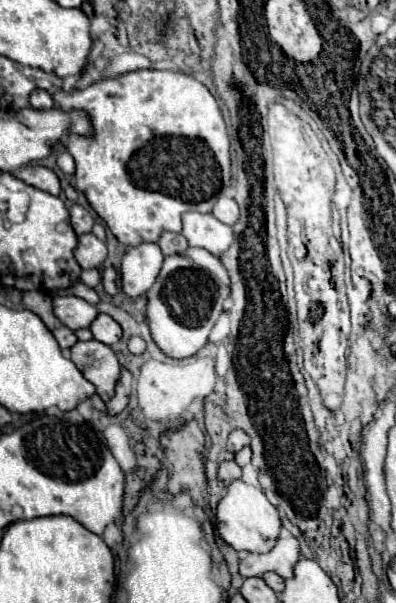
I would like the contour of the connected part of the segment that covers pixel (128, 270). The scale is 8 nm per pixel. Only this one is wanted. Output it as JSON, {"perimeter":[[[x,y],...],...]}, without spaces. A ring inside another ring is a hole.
{"perimeter":[[[139,244],[129,248],[121,260],[121,288],[129,298],[143,296],[155,282],[163,264],[157,244]]]}

